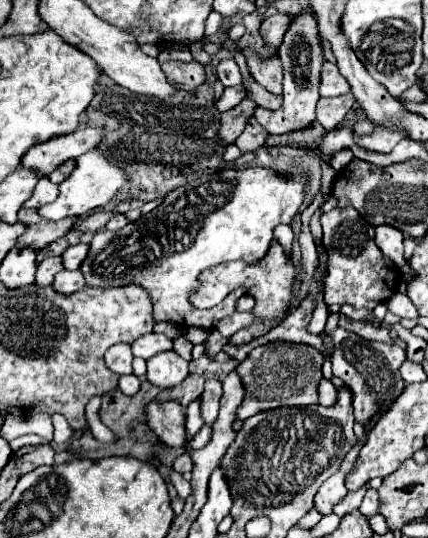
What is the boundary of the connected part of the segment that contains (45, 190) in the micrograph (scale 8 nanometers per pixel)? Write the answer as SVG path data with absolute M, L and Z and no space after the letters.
M42 177L42 181L36 185L32 197L24 203L24 207L42 207L44 203L52 203L58 197L58 185L50 183L48 177Z

